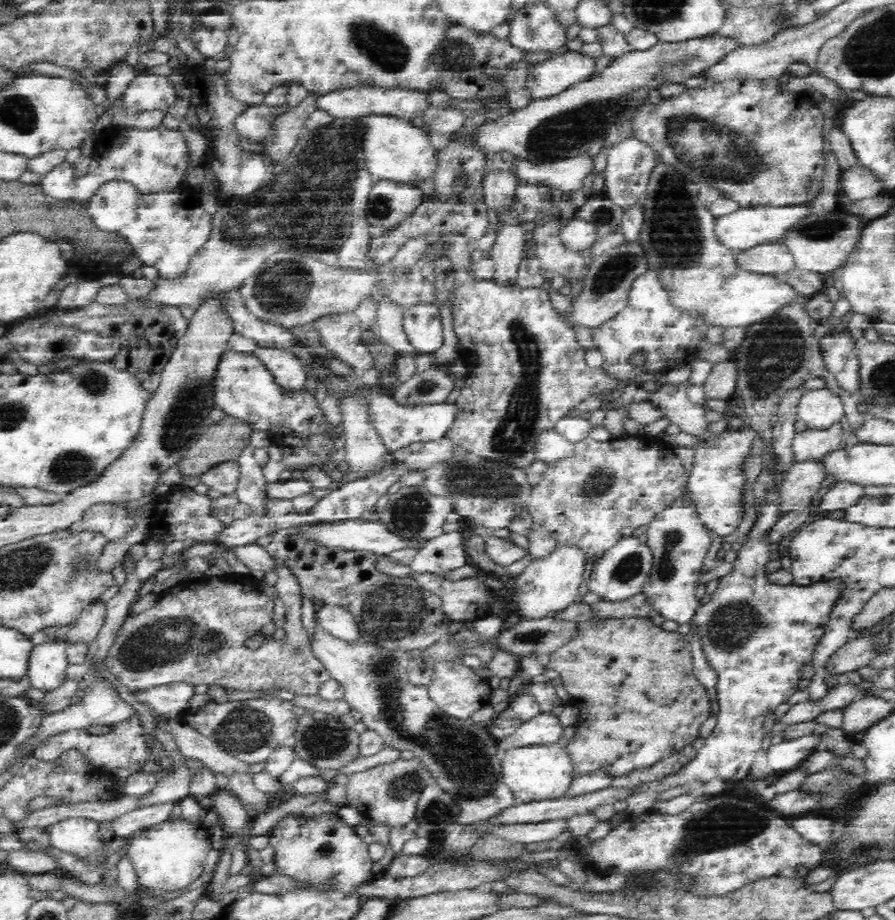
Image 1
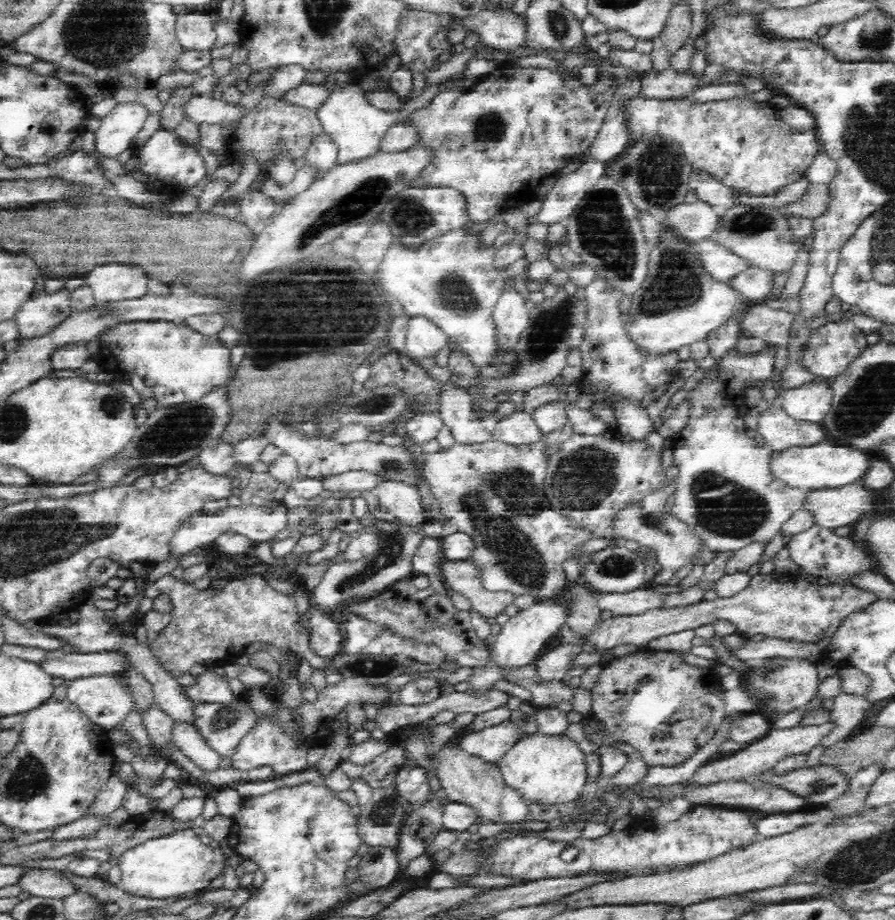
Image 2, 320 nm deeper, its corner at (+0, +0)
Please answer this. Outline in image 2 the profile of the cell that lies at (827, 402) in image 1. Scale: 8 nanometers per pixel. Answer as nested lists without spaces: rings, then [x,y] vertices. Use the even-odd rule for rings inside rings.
[[[831,382],[805,384],[786,389],[781,406],[795,420],[823,425],[832,410],[833,388]]]

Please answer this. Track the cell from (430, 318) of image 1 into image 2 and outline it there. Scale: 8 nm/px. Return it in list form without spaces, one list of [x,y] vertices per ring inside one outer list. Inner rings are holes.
[[[422,315],[411,316],[403,352],[414,360],[421,359],[436,355],[448,343],[449,337],[435,322]]]

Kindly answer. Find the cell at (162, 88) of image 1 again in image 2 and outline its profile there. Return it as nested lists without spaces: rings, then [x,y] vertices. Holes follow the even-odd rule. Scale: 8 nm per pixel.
[[[137,100],[116,103],[101,117],[100,127],[95,131],[95,146],[102,156],[115,156],[131,147],[131,141],[142,128],[151,112]]]

